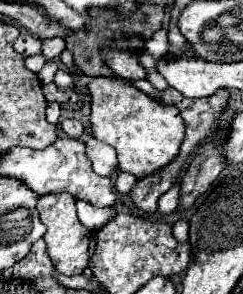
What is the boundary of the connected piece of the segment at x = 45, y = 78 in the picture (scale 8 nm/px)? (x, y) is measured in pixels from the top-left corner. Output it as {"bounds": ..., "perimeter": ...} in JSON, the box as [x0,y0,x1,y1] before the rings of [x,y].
{"bounds":[37,62,58,85],"perimeter":[[[54,62],[46,63],[41,71],[37,74],[40,83],[42,85],[46,85],[53,82],[53,78],[57,71],[58,66]]]}

